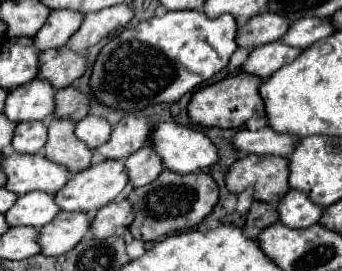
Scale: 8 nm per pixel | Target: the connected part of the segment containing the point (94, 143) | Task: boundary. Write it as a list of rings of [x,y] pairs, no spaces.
[[[87,115],[83,121],[77,123],[77,129],[75,129],[75,135],[85,141],[89,145],[89,149],[97,149],[101,147],[103,143],[109,141],[111,137],[111,123],[103,117],[95,117],[95,115]]]

